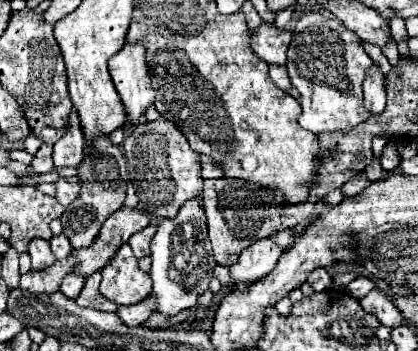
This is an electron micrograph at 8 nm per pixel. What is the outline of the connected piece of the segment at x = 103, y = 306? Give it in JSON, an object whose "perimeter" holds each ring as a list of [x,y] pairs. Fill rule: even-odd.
{"perimeter":[[[96,272],[96,274],[86,278],[86,284],[84,284],[80,296],[76,298],[76,304],[82,308],[89,307],[100,311],[116,312],[119,306],[98,292],[98,284],[100,284],[100,276],[98,274],[100,272]]]}

